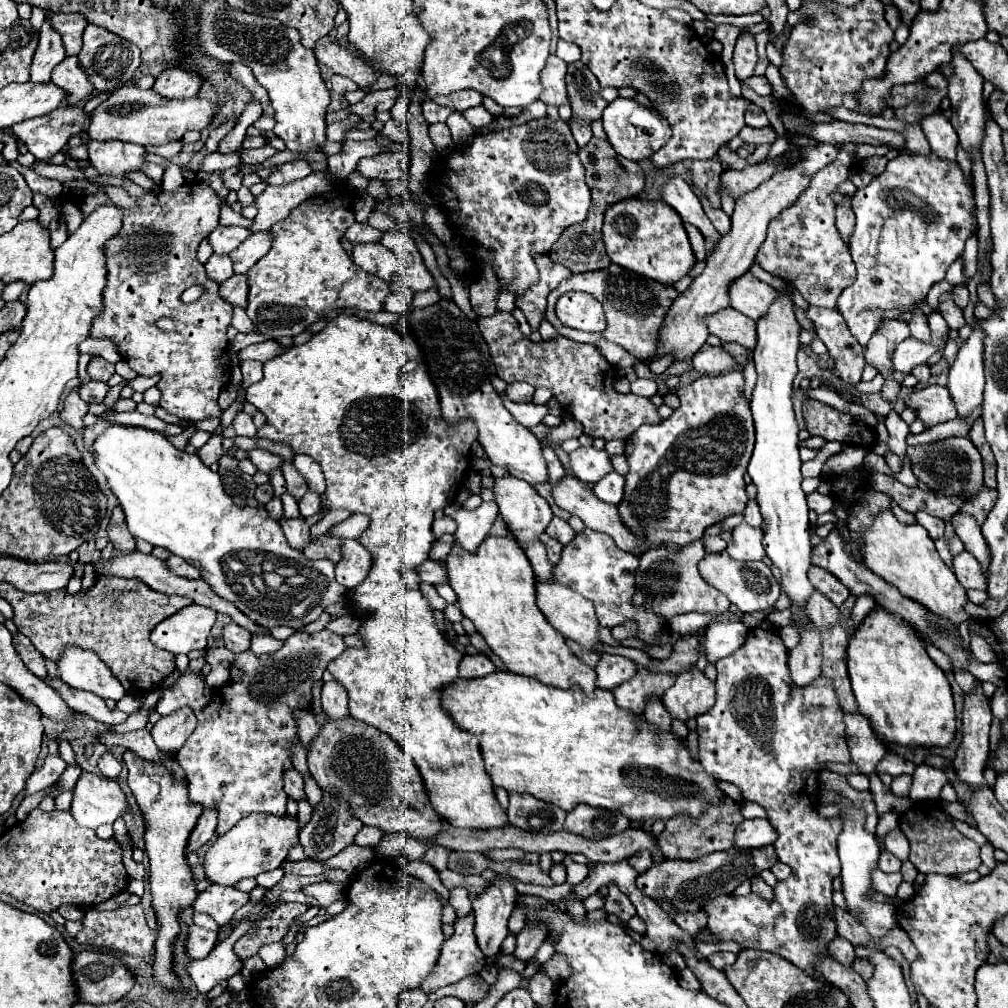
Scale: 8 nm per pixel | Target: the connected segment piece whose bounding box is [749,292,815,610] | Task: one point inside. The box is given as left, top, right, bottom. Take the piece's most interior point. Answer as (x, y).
(774, 467)

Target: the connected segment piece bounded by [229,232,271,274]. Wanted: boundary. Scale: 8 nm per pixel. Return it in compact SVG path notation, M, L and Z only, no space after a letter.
M261 232L261 234L251 234L237 250L229 252L229 258L233 260L233 270L235 274L247 274L247 270L267 254L271 246L271 234Z

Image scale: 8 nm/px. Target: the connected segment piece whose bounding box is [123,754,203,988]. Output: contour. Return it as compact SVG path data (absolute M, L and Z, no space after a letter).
M123 754L123 762L129 770L129 788L135 794L135 800L147 820L145 844L151 862L151 892L153 892L153 906L157 910L157 940L155 940L155 978L161 986L177 988L179 980L171 972L171 944L179 934L179 912L191 908L197 898L195 882L191 868L185 858L185 846L191 830L195 828L201 806L193 806L187 798L187 782L175 782L175 778L165 770L157 768L155 764L139 758L137 754Z

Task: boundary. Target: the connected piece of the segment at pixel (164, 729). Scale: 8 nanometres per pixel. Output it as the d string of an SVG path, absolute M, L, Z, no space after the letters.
M181 708L169 716L163 716L151 730L151 736L159 750L177 754L185 740L195 730L195 714L191 708Z

